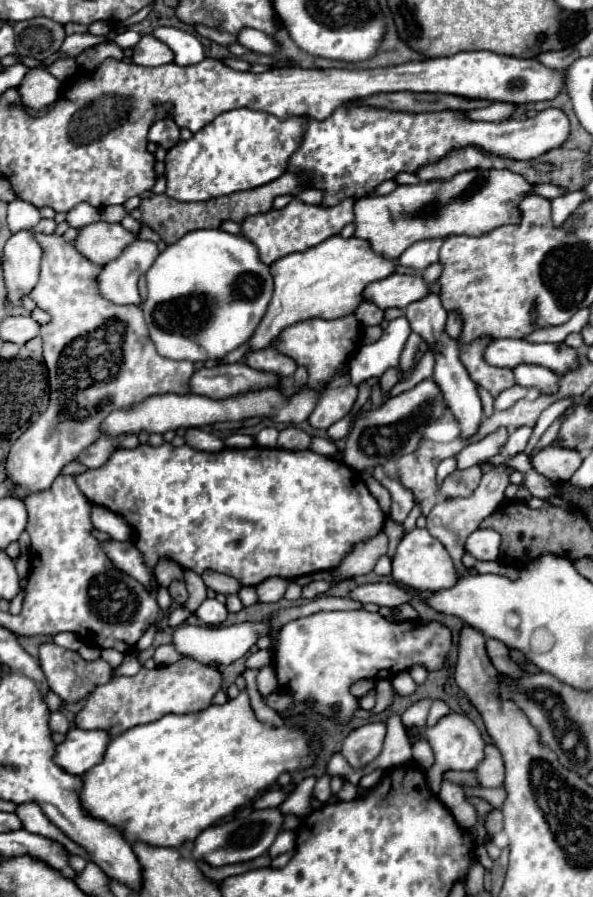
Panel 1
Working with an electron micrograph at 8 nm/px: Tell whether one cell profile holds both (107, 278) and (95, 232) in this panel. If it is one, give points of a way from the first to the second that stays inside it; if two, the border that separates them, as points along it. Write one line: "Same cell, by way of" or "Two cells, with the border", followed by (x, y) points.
Two cells, with the border (101, 266), (119, 257), (122, 251), (138, 238)

